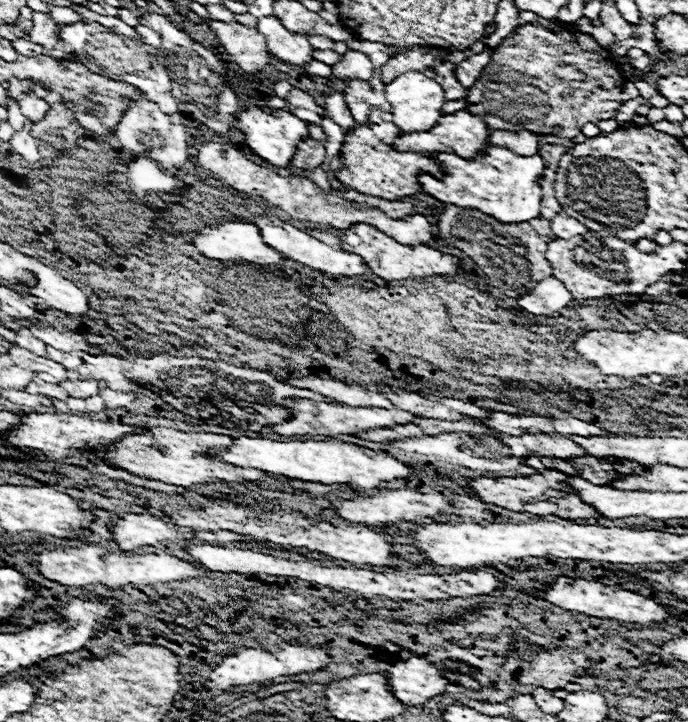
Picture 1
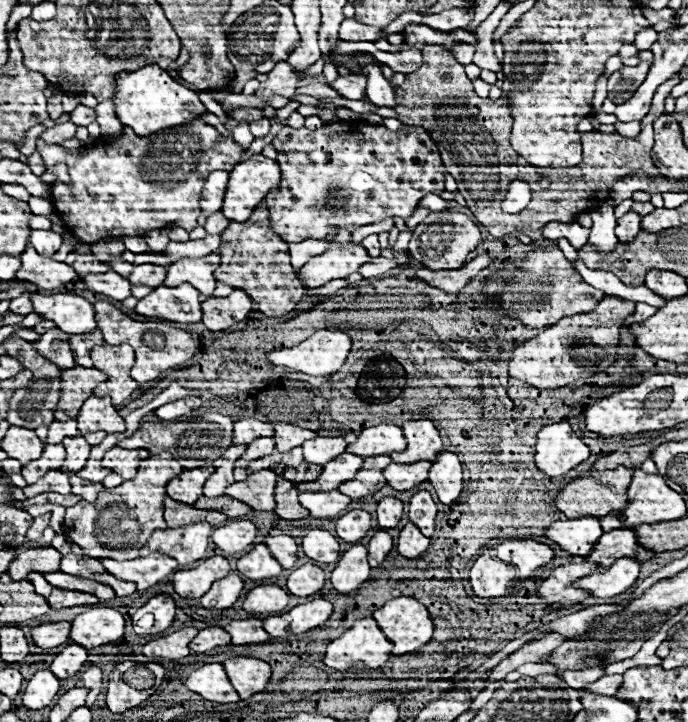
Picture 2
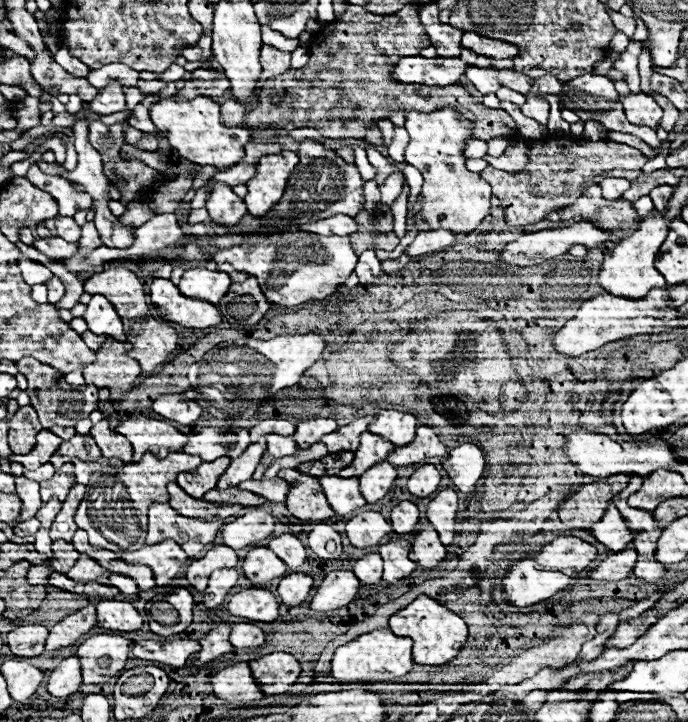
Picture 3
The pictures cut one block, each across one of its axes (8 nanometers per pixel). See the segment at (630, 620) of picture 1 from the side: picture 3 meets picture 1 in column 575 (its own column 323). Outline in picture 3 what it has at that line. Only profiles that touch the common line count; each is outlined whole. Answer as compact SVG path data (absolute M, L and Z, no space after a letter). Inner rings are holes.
M334 570L330 572L322 586L316 590L310 608L316 612L328 612L342 606L348 606L360 588L360 580L352 570Z

